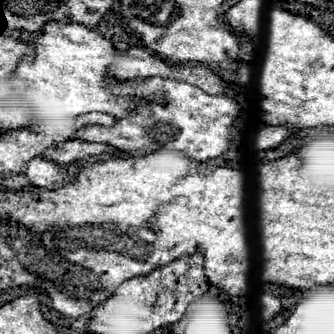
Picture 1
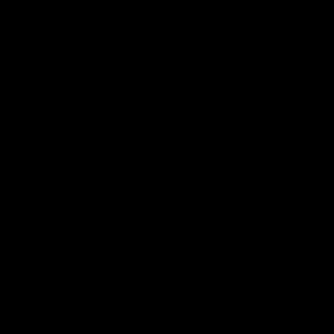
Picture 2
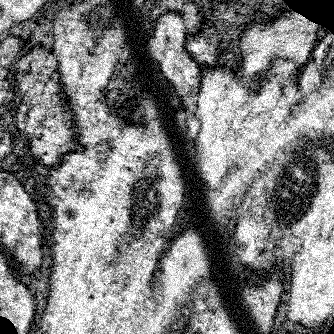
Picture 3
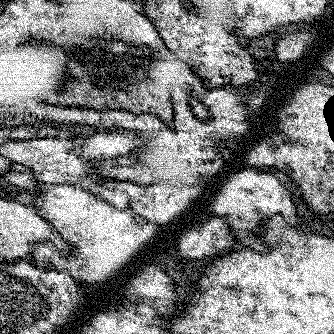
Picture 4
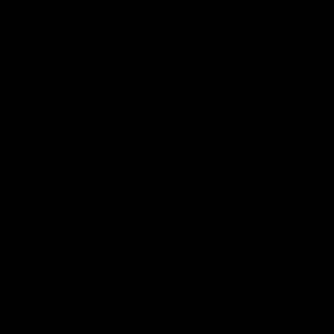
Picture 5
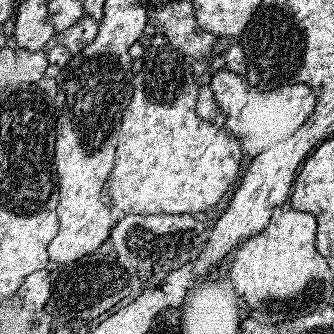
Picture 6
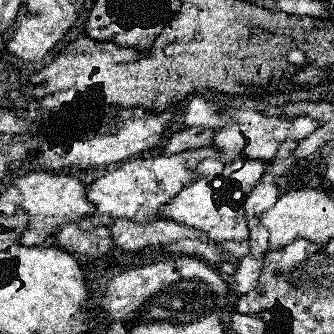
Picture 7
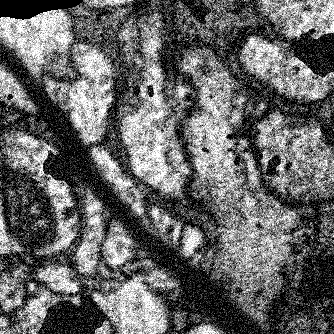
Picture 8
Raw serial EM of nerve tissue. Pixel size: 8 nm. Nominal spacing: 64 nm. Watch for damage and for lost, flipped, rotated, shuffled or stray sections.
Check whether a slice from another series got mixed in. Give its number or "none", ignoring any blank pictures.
6

